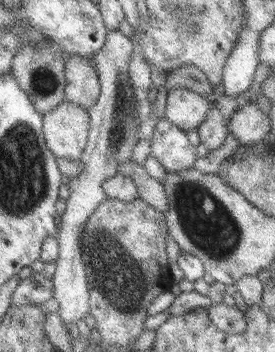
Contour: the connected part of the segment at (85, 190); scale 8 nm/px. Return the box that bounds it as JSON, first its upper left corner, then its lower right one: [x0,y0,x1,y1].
[52,30,142,328]

